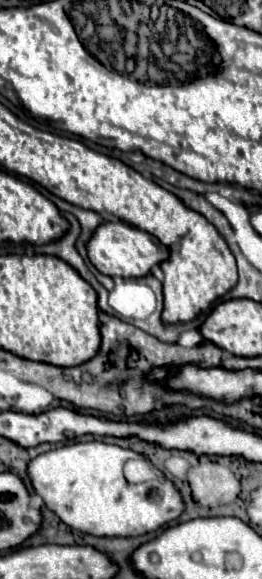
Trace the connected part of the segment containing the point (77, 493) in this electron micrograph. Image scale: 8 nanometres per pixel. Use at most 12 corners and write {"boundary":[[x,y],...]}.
{"boundary":[[76,442],[28,478],[70,528],[140,536],[184,512],[156,478],[130,484],[132,450]]}

